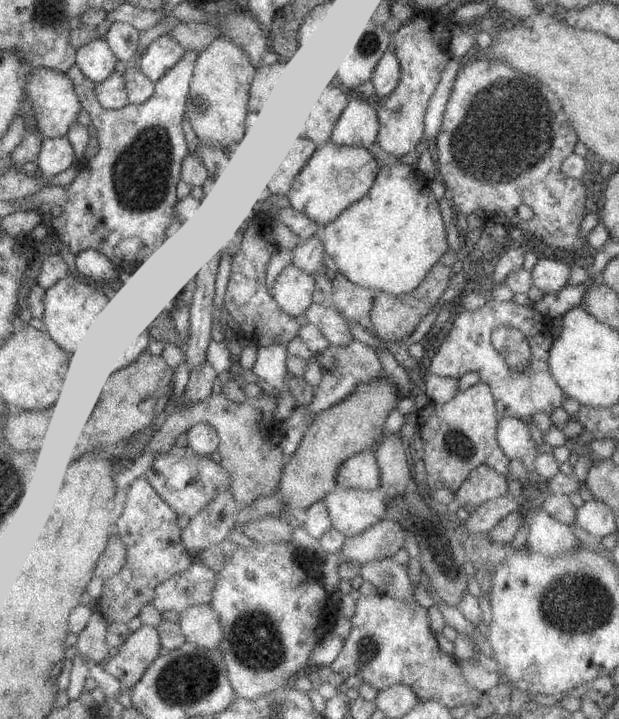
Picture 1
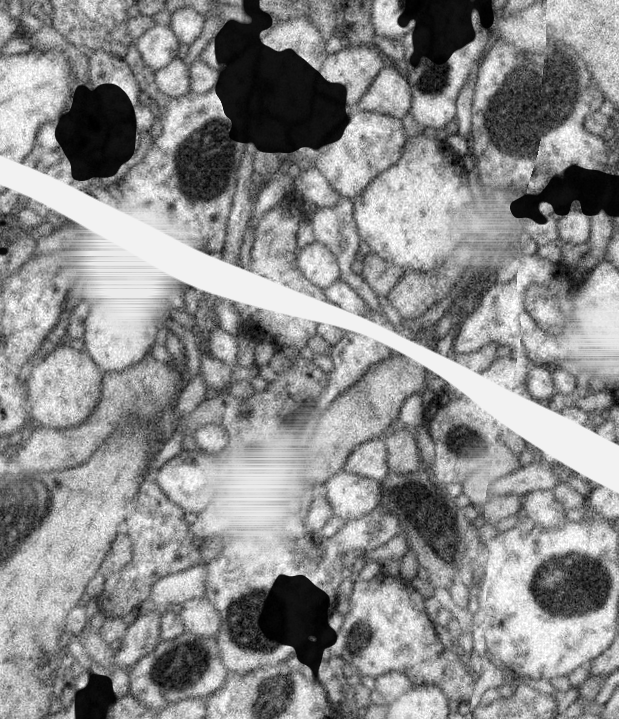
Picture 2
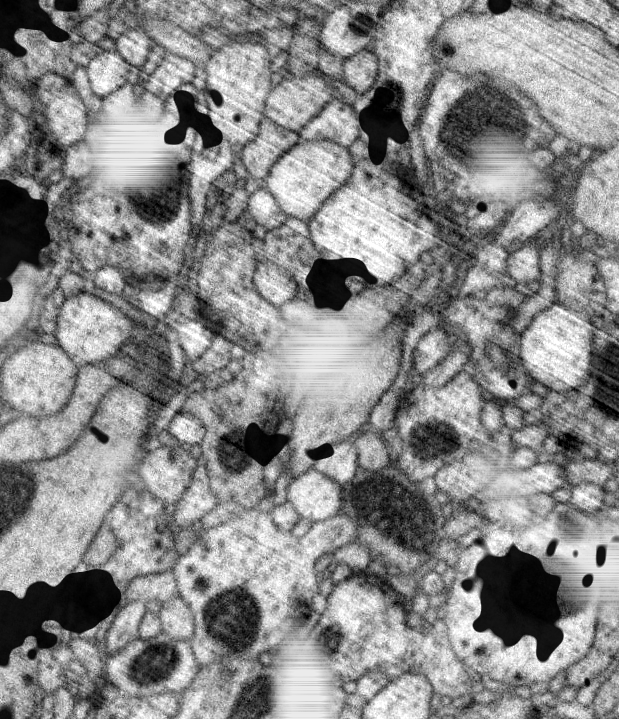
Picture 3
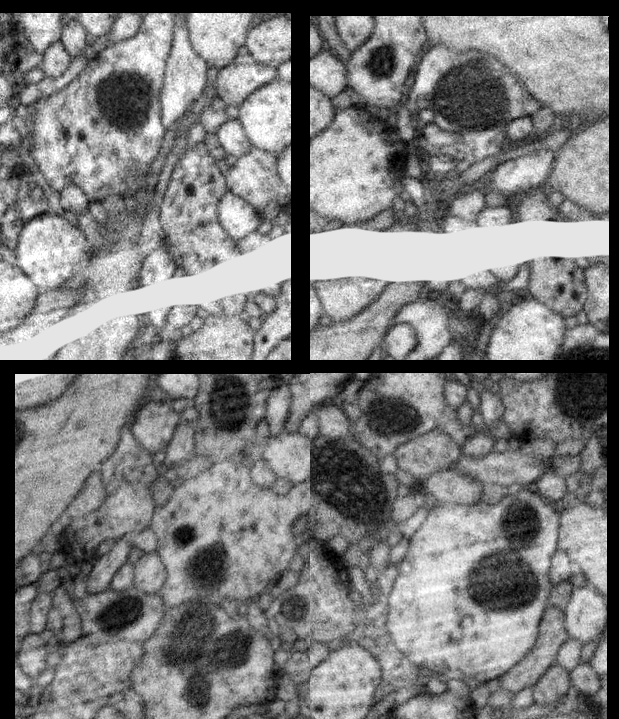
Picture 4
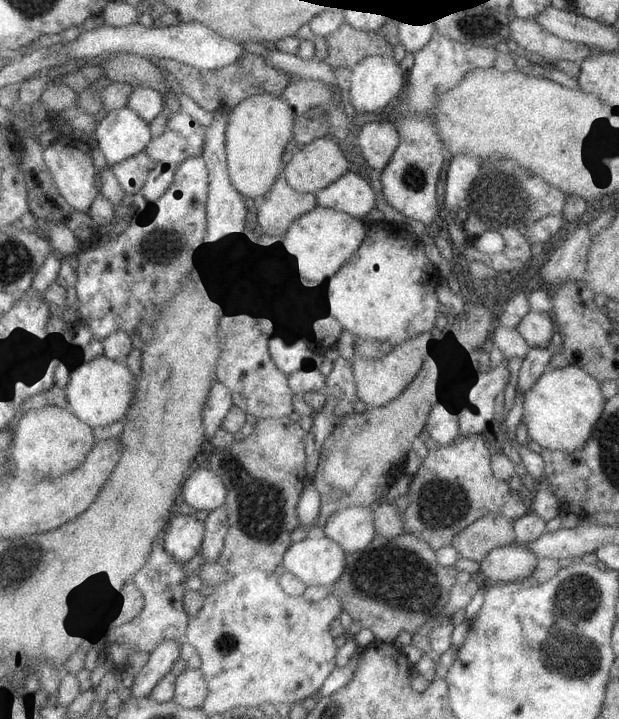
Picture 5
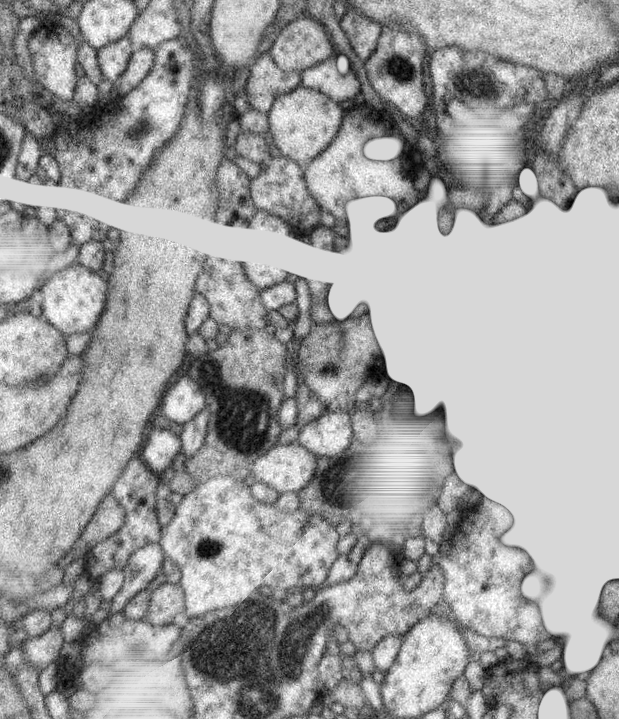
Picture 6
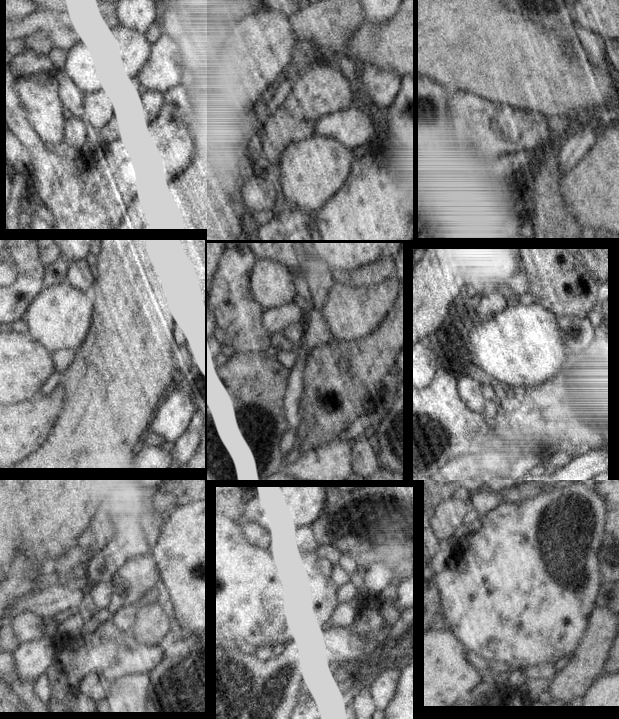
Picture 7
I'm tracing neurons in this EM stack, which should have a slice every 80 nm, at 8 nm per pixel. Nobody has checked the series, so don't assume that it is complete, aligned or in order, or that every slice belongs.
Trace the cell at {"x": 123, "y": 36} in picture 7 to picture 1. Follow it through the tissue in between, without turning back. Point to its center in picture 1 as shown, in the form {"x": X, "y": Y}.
{"x": 95, "y": 60}

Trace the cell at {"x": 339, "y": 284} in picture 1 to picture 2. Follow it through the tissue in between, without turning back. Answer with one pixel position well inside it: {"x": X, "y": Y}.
{"x": 380, "y": 278}

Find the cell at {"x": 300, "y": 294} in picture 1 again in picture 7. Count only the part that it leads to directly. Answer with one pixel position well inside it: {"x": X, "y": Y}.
{"x": 272, "y": 284}

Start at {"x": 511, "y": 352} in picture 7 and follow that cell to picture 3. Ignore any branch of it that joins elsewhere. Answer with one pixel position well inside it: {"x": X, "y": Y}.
{"x": 555, "y": 349}

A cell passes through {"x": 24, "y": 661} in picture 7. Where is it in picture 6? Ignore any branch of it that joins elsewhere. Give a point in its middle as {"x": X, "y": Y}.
{"x": 39, "y": 652}

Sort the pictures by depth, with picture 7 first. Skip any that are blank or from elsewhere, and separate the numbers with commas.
7, 6, 5, 4, 3, 2, 1

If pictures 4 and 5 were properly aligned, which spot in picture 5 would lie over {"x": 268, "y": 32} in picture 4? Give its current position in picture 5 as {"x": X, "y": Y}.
{"x": 305, "y": 161}

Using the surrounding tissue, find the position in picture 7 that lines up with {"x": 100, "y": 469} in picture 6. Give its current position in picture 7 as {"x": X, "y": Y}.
{"x": 96, "y": 485}

